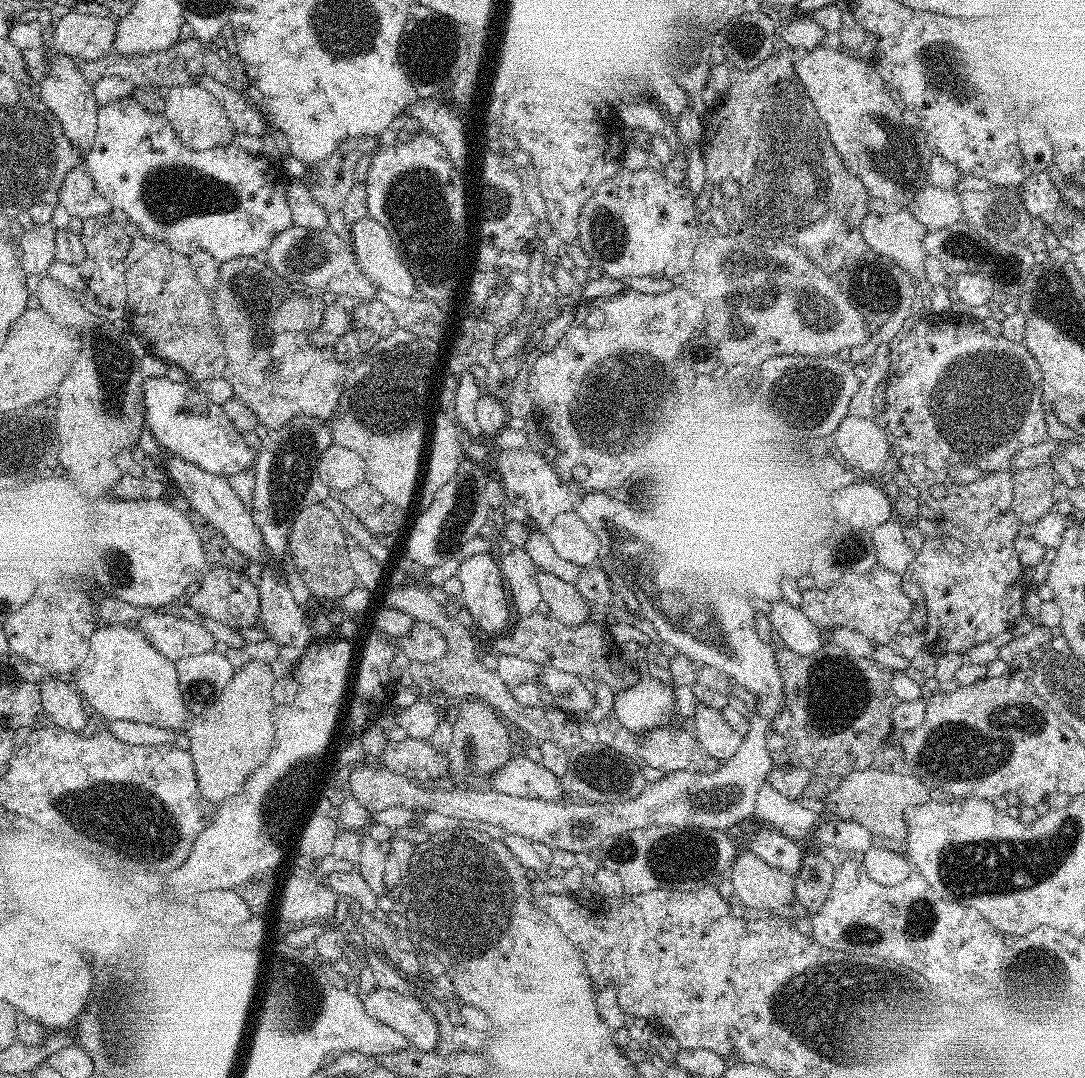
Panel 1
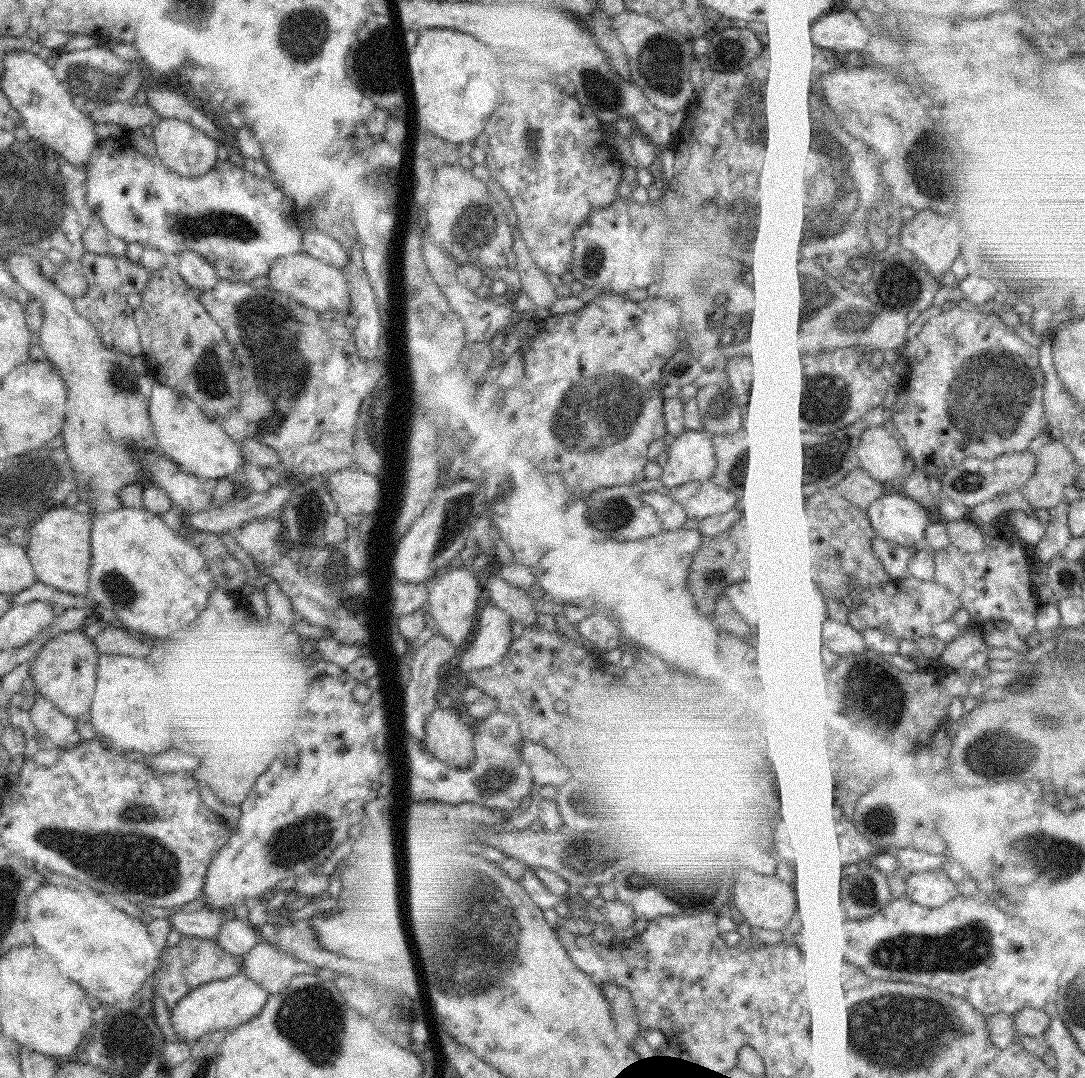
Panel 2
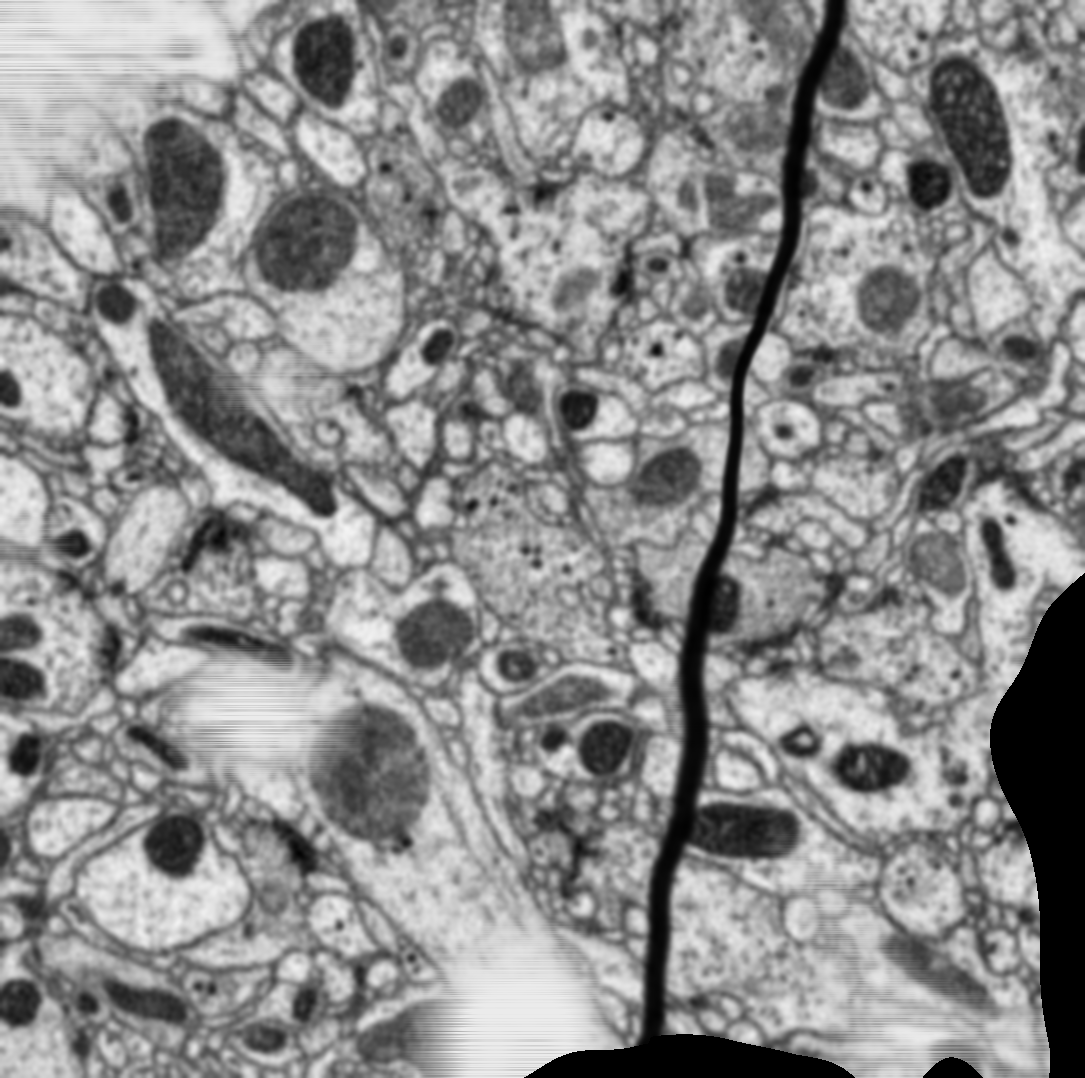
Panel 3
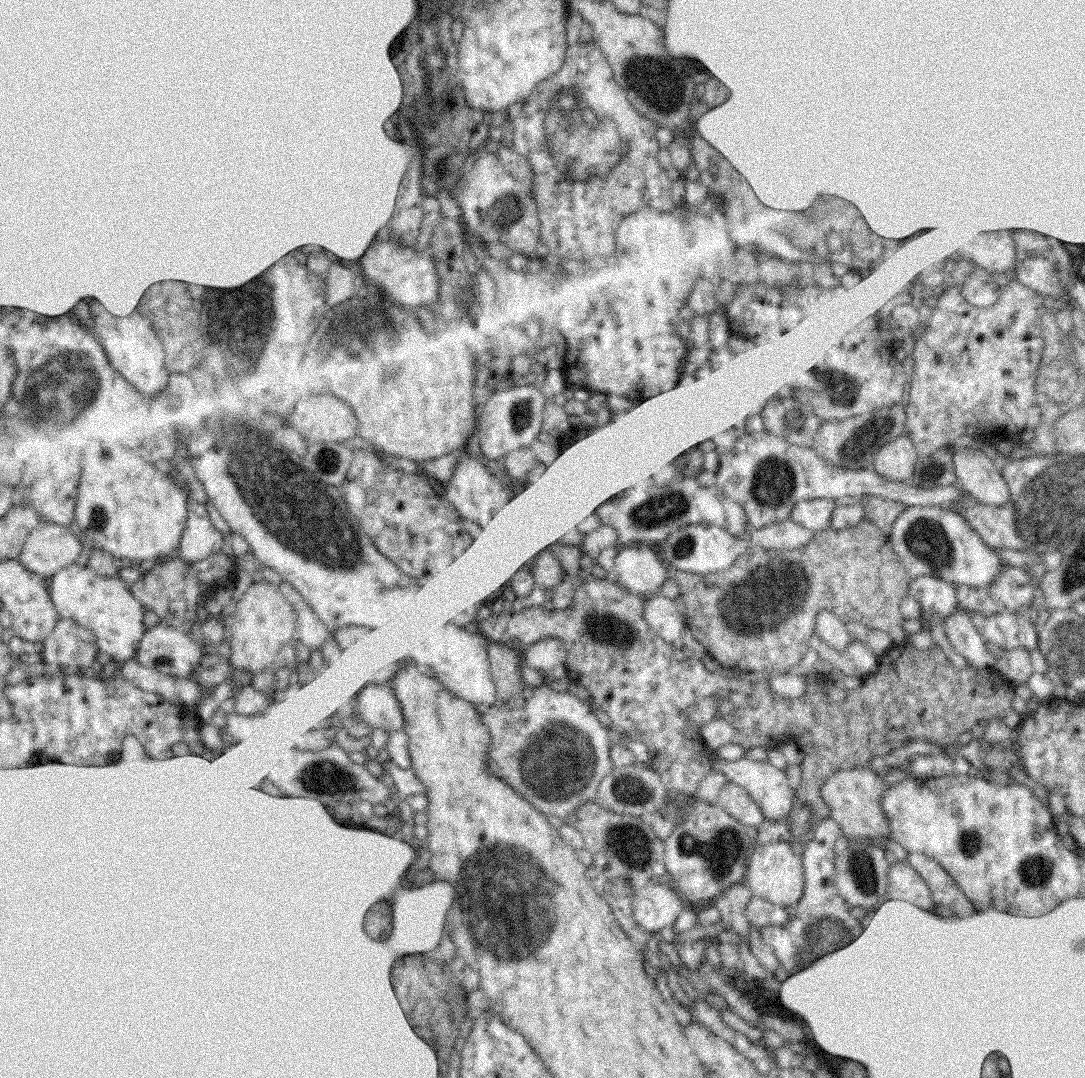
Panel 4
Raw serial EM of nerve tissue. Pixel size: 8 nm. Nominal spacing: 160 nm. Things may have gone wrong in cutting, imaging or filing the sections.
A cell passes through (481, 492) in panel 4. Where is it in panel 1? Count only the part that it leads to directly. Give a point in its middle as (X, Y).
(482, 592)

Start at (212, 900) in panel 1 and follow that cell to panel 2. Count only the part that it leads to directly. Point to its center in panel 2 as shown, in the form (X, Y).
(237, 937)

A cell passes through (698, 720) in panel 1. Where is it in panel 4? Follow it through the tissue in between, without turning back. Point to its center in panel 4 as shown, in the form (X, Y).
(768, 786)

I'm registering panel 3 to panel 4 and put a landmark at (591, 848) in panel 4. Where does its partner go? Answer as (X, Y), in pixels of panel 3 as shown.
(464, 723)

